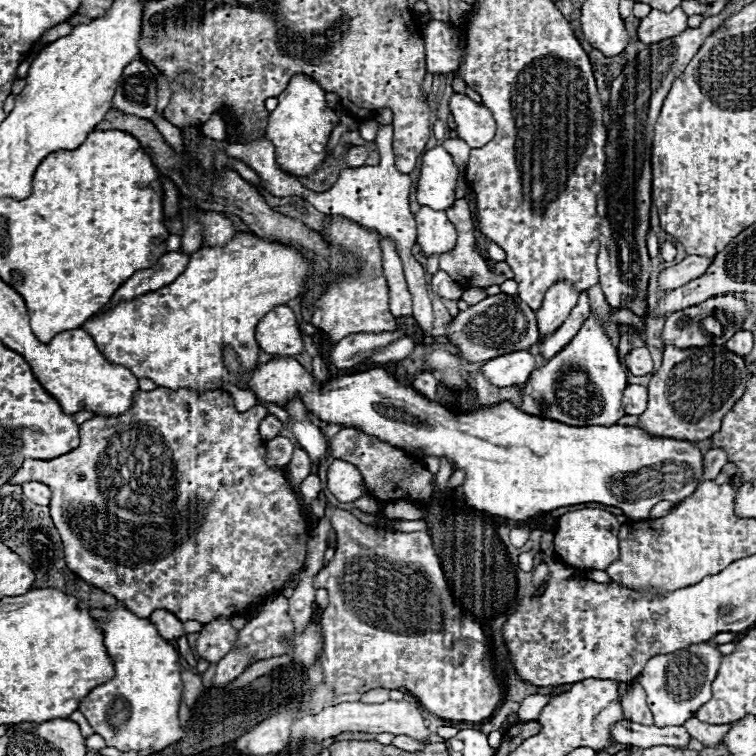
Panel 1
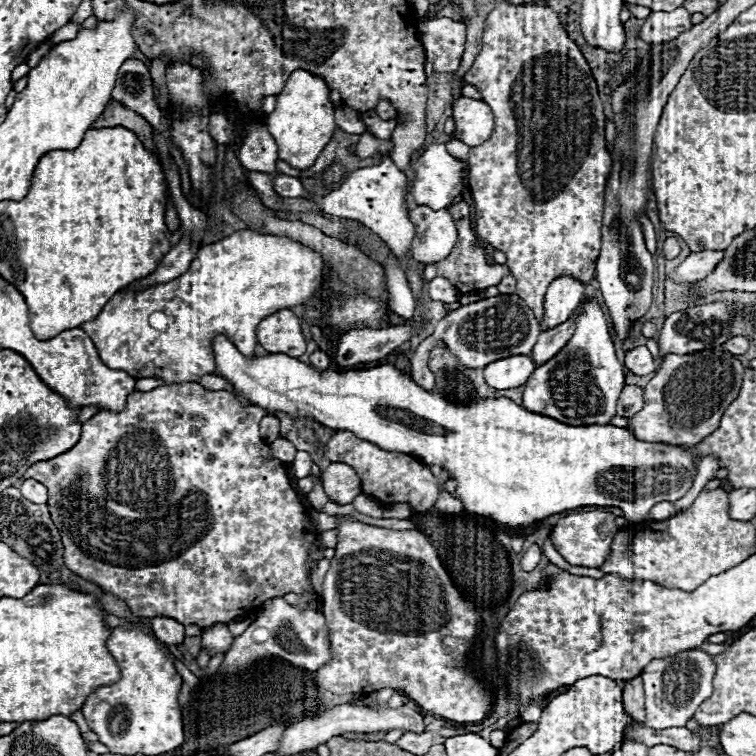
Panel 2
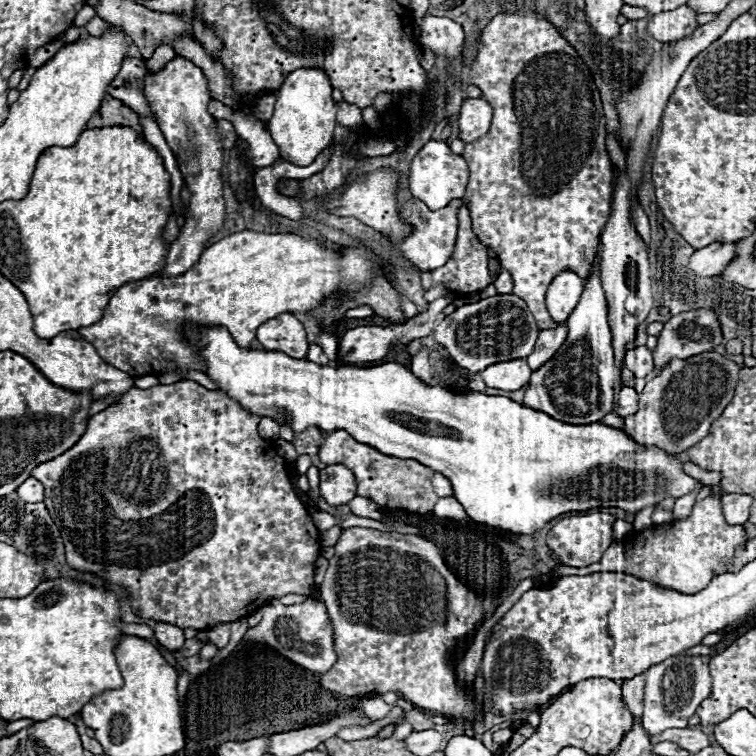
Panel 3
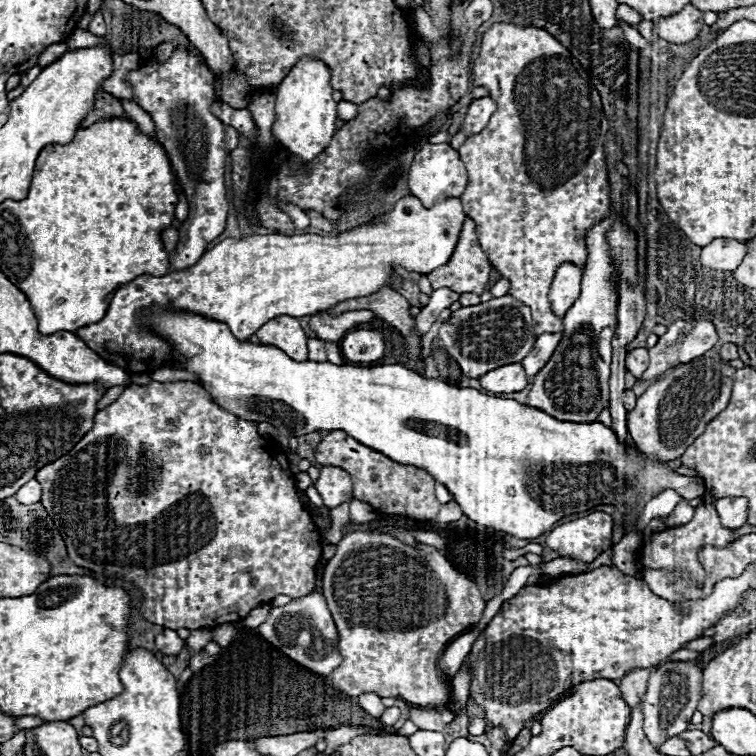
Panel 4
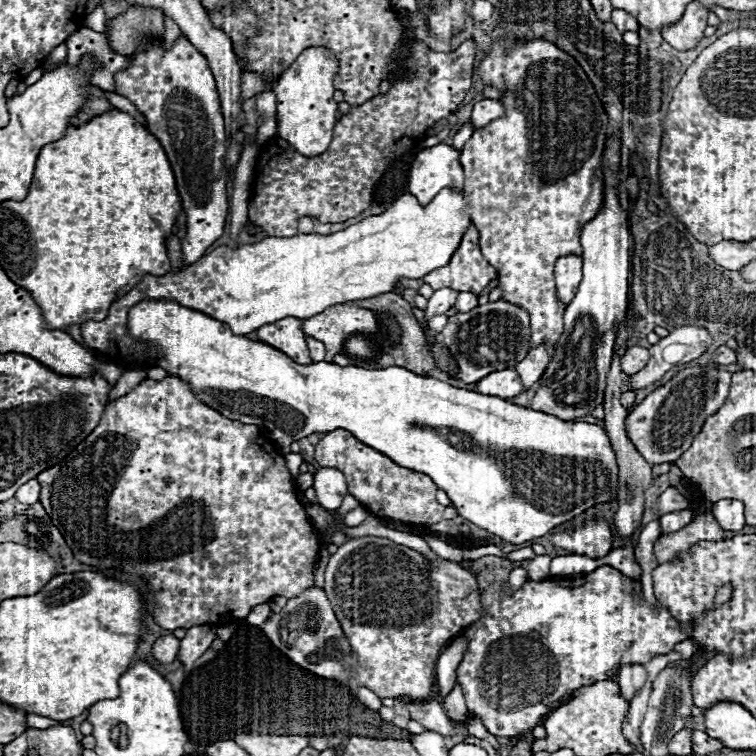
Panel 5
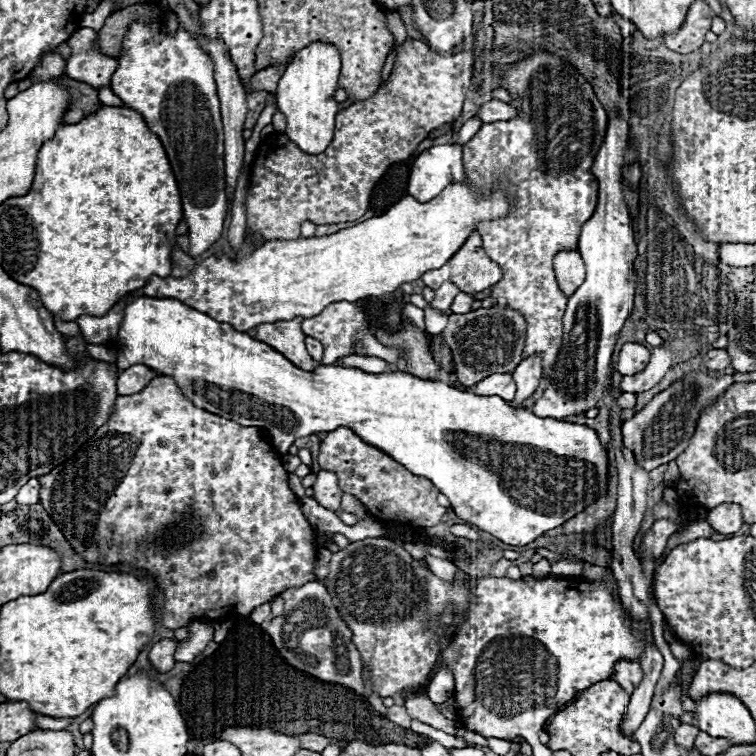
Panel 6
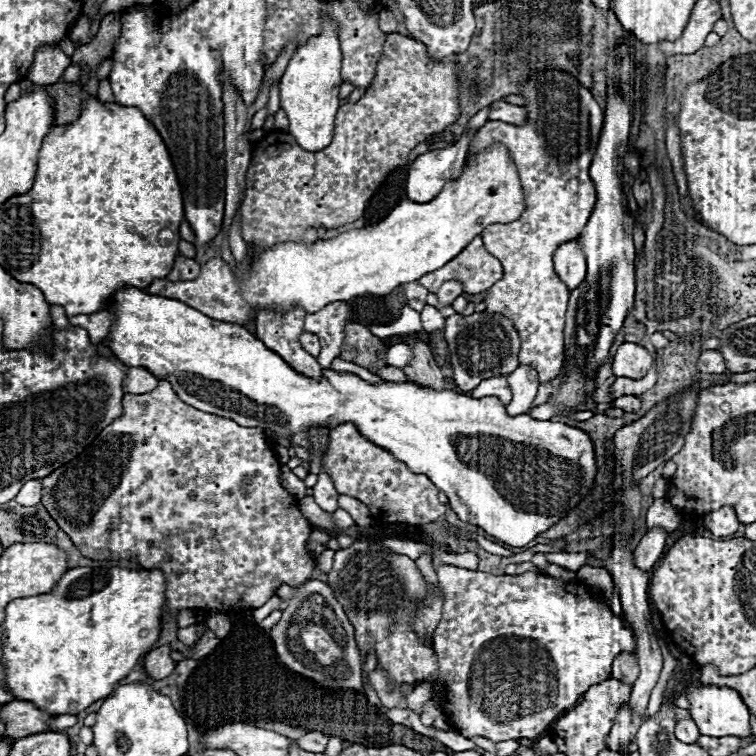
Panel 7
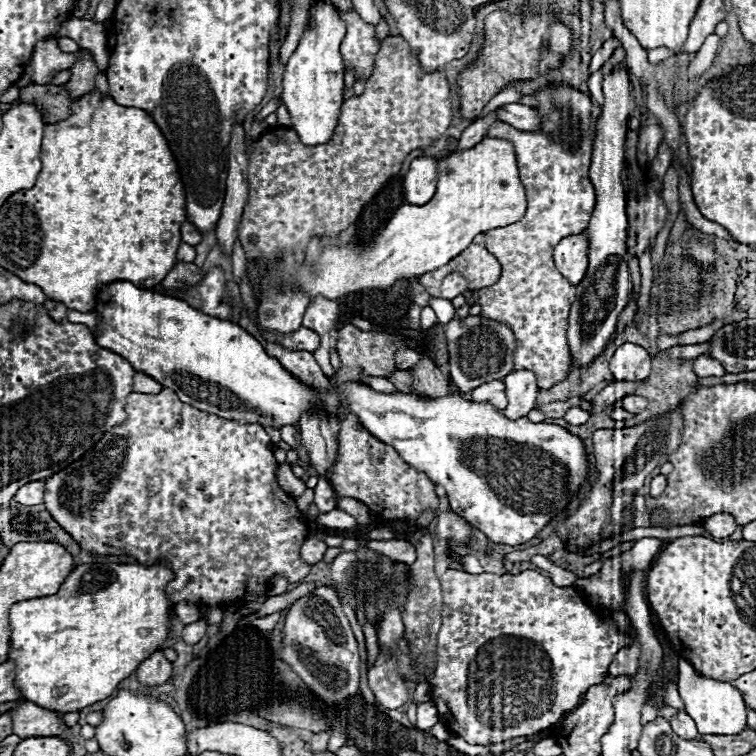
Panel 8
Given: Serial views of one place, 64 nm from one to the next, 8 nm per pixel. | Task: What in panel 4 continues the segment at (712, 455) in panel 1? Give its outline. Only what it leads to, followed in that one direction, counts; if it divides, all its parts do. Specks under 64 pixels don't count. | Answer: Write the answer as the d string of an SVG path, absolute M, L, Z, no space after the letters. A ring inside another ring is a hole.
M680 500L678 506L674 508L674 512L668 516L666 526L680 526L680 524L686 524L686 522L690 522L692 514L694 514L694 508L688 504L688 500Z

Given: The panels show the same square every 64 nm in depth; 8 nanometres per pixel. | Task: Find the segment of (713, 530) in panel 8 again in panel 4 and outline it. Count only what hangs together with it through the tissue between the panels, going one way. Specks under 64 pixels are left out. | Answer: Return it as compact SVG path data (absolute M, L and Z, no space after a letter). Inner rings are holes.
M718 498L716 500L716 510L726 528L740 528L746 524L746 512L748 512L748 500L746 498Z

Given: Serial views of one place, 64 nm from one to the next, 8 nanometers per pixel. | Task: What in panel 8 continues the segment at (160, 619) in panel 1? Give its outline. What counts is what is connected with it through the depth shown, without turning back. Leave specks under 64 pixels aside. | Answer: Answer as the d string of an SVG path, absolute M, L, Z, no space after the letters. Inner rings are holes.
M156 650L138 666L138 680L144 686L160 686L172 676L172 662L166 660L162 650Z

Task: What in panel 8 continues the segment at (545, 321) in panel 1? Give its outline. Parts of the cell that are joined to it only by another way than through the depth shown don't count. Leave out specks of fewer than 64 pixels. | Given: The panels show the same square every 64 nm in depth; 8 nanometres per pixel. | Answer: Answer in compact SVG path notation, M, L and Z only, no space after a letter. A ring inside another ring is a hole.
M586 234L568 236L554 248L554 262L558 272L574 286L584 278L588 270L586 250L588 250Z

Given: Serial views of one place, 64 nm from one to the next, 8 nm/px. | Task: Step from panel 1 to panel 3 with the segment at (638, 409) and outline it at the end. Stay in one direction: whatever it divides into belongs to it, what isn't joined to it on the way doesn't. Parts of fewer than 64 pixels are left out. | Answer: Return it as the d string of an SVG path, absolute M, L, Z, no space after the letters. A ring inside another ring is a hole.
M622 386L622 390L618 392L618 402L616 402L616 412L620 416L630 416L638 410L638 400L640 400L640 394L630 388L630 386Z

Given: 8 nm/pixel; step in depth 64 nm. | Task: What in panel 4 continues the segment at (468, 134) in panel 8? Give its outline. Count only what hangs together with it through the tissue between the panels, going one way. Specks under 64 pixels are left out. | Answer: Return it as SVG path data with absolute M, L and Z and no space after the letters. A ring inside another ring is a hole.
M424 144L420 152L414 156L410 166L408 186L412 196L420 198L426 208L432 208L440 198L460 198L468 182L468 174L464 162L460 160L458 152L450 148L450 144Z

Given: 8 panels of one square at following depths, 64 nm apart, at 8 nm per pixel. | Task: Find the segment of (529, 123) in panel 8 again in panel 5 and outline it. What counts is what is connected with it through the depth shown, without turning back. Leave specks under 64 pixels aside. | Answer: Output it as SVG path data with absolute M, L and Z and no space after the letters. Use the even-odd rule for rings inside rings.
M480 100L474 104L470 124L474 126L474 130L480 130L486 124L490 124L494 118L500 118L502 114L504 114L504 108L498 100Z

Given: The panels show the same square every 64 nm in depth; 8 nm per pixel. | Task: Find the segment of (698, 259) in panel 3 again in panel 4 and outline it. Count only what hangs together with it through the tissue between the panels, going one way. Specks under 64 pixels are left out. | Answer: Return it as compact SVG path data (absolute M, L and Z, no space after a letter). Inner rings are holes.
M714 240L708 246L702 248L700 252L700 264L708 270L722 270L722 272L730 272L734 270L744 254L746 254L746 244L738 242L738 240Z

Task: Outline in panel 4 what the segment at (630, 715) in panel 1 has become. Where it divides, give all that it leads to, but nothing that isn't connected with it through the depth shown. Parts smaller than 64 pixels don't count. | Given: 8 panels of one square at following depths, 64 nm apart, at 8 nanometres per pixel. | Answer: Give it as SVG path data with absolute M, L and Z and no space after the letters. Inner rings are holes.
M648 668L642 670L634 670L630 674L626 674L620 682L620 690L622 690L622 698L626 700L626 704L630 708L638 708L644 694L646 694L646 684L648 684Z

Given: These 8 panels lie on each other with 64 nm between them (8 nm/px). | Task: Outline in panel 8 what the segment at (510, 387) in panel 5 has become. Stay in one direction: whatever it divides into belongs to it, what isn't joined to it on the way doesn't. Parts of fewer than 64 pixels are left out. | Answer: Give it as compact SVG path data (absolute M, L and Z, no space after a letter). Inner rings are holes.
M492 380L492 382L486 382L478 388L472 390L472 400L476 402L494 402L494 406L498 410L504 410L508 400L506 400L506 386L502 380Z

